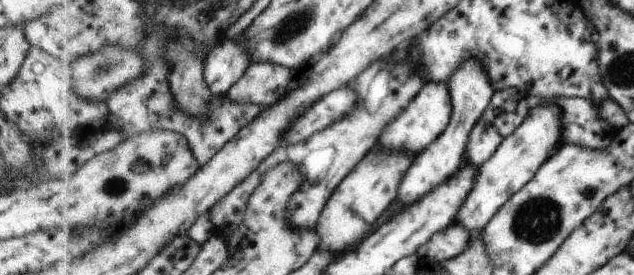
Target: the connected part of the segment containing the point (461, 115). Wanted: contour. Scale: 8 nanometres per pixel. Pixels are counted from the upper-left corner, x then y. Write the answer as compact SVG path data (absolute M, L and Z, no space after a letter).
M465 60L461 64L457 74L453 74L453 78L449 80L449 88L453 90L452 120L445 132L437 137L436 141L432 142L431 146L417 158L417 162L413 164L413 170L409 170L409 178L405 178L405 182L401 182L399 200L403 206L417 202L415 198L425 196L429 190L433 190L436 186L440 186L446 180L454 177L458 170L465 165L465 153L470 132L482 112L488 107L496 91L485 68L475 60Z

